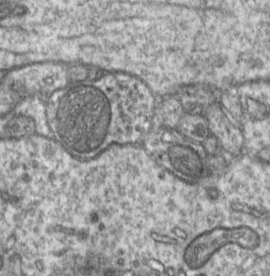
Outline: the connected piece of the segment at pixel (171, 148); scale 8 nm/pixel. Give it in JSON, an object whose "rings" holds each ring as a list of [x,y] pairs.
{"rings":[[[150,129],[141,145],[159,165],[187,183],[197,183],[210,174],[204,146],[186,138],[177,129]]]}

